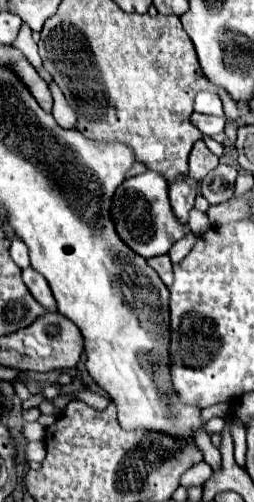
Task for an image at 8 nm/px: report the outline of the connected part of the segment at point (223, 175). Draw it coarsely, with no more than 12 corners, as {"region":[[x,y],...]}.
{"region":[[221,163],[201,181],[211,205],[233,197],[237,169]]}

